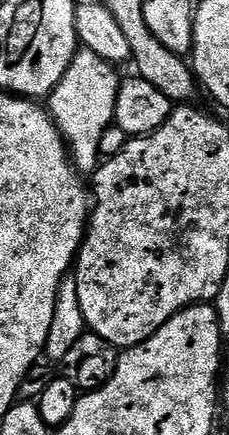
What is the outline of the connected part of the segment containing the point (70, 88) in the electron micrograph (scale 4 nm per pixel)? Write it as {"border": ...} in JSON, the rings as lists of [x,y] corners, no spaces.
{"border":[[[81,48],[74,56],[71,66],[67,66],[59,86],[55,86],[47,98],[47,111],[65,140],[69,159],[78,173],[92,174],[99,167],[102,159],[99,138],[103,138],[106,130],[115,124],[115,102],[119,98],[122,81],[117,72],[118,69],[99,58],[99,54],[91,54],[91,50]]]}

